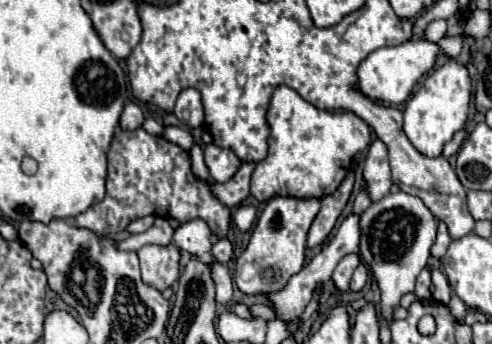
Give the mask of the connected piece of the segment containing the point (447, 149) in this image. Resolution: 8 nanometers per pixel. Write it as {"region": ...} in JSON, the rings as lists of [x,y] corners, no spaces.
{"region":[[[460,131],[460,133],[458,133],[458,135],[456,135],[452,141],[450,141],[450,143],[446,143],[446,145],[444,145],[442,155],[444,155],[446,159],[448,159],[450,155],[458,153],[458,149],[460,149],[460,145],[462,145],[462,141],[464,141],[464,135],[466,135],[466,133],[464,133],[464,131]]]}

